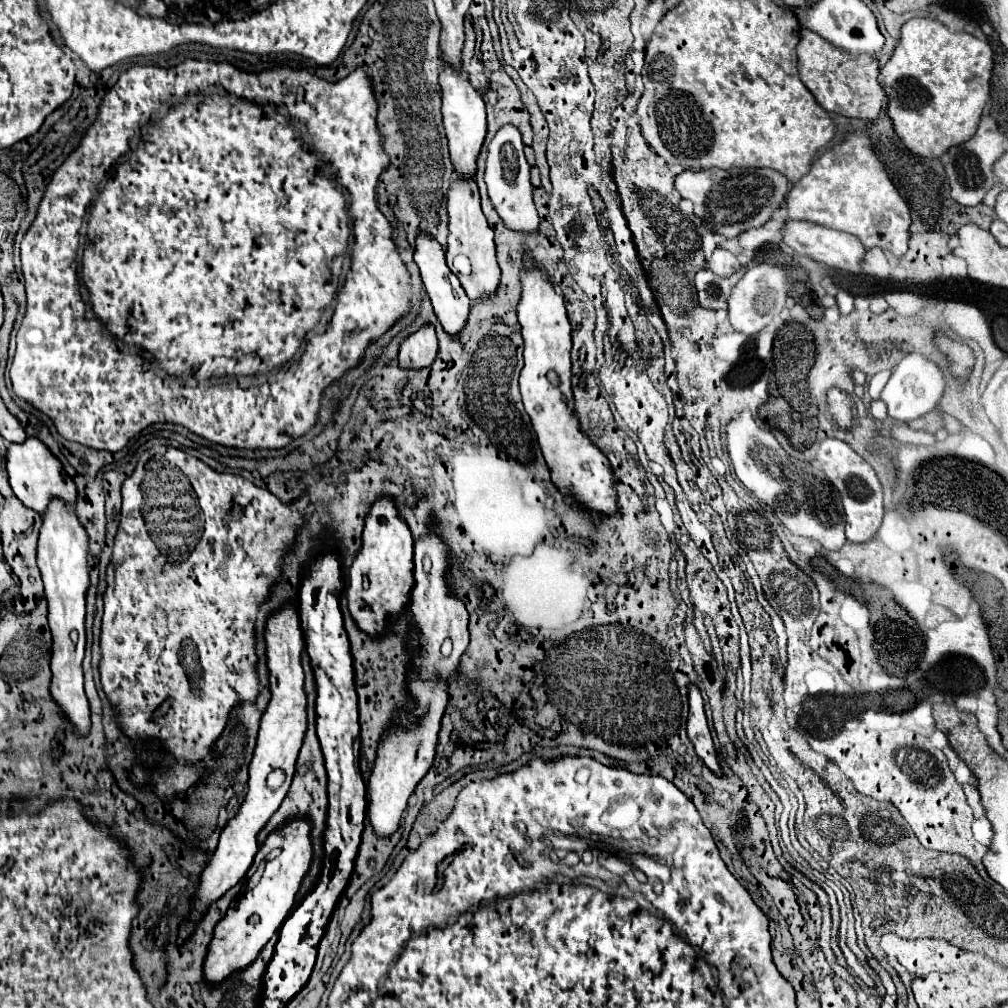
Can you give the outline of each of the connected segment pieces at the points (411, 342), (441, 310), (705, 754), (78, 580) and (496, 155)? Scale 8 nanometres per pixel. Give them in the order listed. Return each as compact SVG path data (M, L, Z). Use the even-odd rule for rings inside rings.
M424 325L420 331L410 335L400 347L400 367L402 369L426 369L434 363L438 353L438 341L432 325Z
M420 233L418 235L418 241L416 241L416 253L414 253L414 261L420 269L420 275L422 275L422 281L424 281L424 287L430 295L430 301L432 301L432 307L434 307L434 313L440 321L440 325L444 327L444 331L454 337L462 331L462 327L466 327L466 319L468 319L468 313L470 313L470 307L472 307L472 301L468 299L466 291L462 289L458 277L448 269L446 265L446 251L438 245L438 241L434 241L430 235L426 233Z
M690 683L688 687L688 703L690 703L690 713L688 713L688 723L686 723L686 731L688 731L688 739L694 745L696 755L704 761L704 765L718 777L722 777L722 767L716 755L716 747L706 723L706 715L704 715L704 705L702 705L702 695L700 689Z
M52 499L44 523L40 529L38 539L38 567L44 581L44 595L48 601L48 623L52 631L52 657L50 657L50 669L52 669L52 681L50 681L50 695L54 695L54 701L62 711L66 711L66 719L78 727L78 731L90 729L90 705L84 695L84 683L82 683L82 659L84 659L84 615L86 615L86 589L90 585L88 577L88 535L84 527L80 525L74 509L66 507L60 499Z
M502 127L488 145L488 161L486 161L486 185L492 207L500 215L500 219L510 227L510 231L518 233L536 233L540 225L538 211L532 201L532 183L530 183L530 165L524 159L522 137L516 127Z

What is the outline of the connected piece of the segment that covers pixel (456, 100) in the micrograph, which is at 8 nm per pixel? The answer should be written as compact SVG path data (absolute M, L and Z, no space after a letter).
M442 65L440 73L442 85L442 115L444 115L444 129L450 145L450 159L458 175L476 175L476 159L480 147L486 137L486 109L482 97L472 89L468 83L468 75L464 71L456 71L452 67Z

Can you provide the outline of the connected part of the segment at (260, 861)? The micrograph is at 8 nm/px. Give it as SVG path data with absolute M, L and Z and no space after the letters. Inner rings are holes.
M286 819L286 823L274 829L260 845L250 871L246 873L244 887L230 903L226 915L214 927L214 937L206 953L206 983L222 983L234 971L244 971L260 955L262 947L280 929L288 913L292 911L294 897L306 877L312 861L310 847L310 819ZM276 859L276 869L268 863Z

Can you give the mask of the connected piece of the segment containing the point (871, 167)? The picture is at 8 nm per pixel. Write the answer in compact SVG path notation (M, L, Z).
M864 131L846 133L840 145L834 145L812 163L806 177L802 177L788 191L786 209L790 219L812 221L830 229L856 235L866 247L880 247L894 255L908 251L910 239L910 209L898 189L888 177L888 171L874 153L872 141Z

